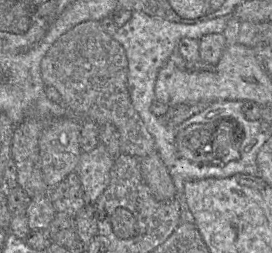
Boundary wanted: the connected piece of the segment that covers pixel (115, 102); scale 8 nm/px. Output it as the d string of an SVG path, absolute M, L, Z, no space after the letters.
M99 21L82 22L63 34L47 51L41 62L41 72L44 84L56 88L62 96L63 104L75 115L63 118L87 120L99 126L114 125L120 134L122 154L141 159L155 152L155 142L131 102L125 50L118 41L106 33Z

